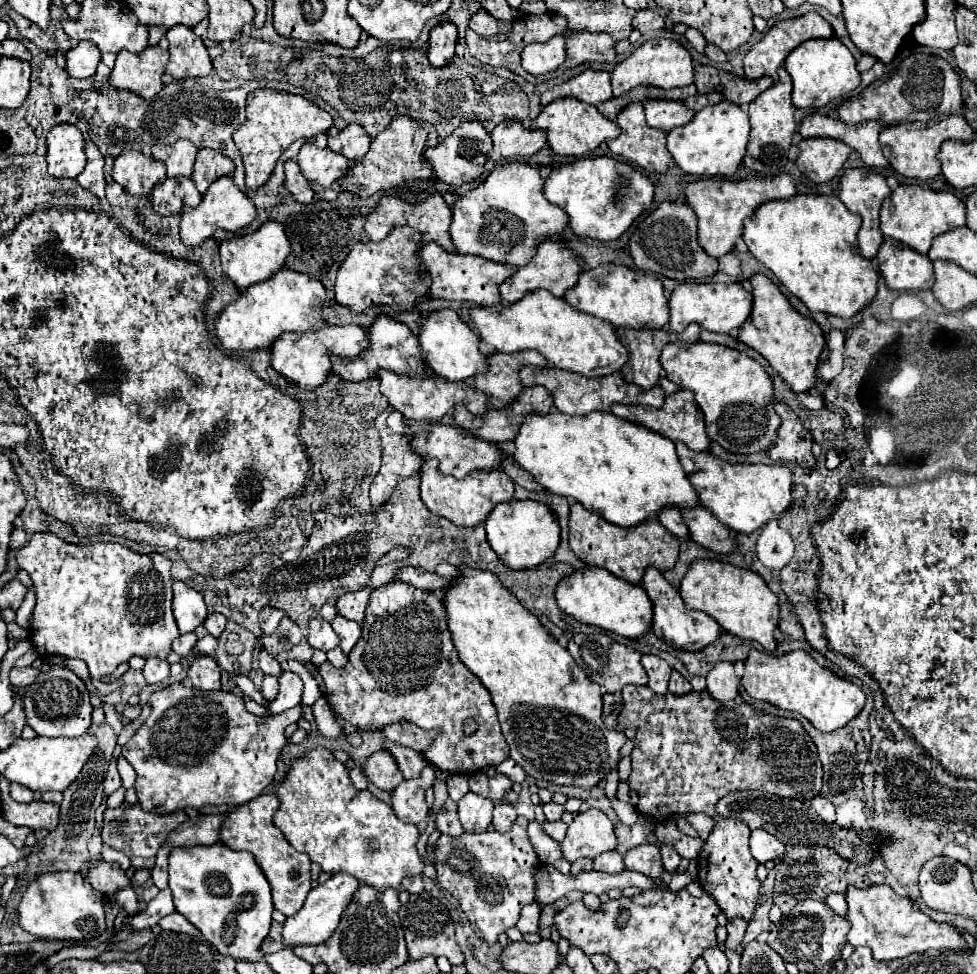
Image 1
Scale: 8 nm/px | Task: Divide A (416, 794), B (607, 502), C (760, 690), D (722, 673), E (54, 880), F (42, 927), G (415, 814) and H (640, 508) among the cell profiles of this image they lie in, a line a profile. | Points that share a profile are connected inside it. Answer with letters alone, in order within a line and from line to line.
A G
B H
C
D
E F

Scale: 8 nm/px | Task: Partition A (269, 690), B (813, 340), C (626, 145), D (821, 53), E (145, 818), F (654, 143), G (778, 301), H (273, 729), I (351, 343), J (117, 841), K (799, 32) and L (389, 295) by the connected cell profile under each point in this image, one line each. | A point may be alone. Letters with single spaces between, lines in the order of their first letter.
A
B G
C F
D
E J
H
I
K
L

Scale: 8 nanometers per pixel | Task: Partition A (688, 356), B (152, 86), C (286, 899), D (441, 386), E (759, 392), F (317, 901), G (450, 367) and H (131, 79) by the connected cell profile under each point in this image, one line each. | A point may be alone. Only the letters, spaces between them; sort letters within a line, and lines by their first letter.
A E
B H
C
D
F
G

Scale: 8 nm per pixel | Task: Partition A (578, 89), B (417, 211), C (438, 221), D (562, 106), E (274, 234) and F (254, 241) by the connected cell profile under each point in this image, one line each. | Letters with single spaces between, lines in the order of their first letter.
A
B C
D
E F

